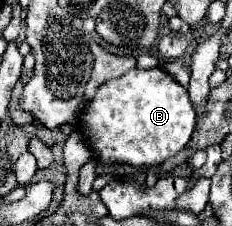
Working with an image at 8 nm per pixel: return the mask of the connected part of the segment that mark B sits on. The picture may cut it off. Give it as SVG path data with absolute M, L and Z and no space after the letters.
M130 69L118 79L102 83L80 115L80 127L88 149L98 163L120 163L136 169L150 169L180 153L196 125L196 111L182 87L164 69Z

